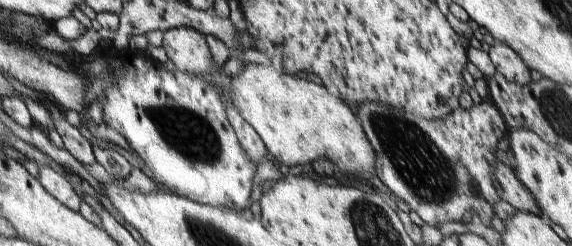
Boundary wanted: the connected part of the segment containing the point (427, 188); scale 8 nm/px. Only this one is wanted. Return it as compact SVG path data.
M379 102L359 104L355 106L353 114L361 122L367 142L375 150L375 176L387 186L393 200L405 202L409 210L413 210L425 224L435 228L447 220L463 224L471 222L473 218L479 218L481 224L489 226L489 218L493 216L493 204L501 200L491 182L493 166L497 164L497 160L493 158L493 150L497 150L497 140L505 138L507 134L505 120L493 104L479 102L473 104L469 110L463 110L459 106L439 120L427 120Z

